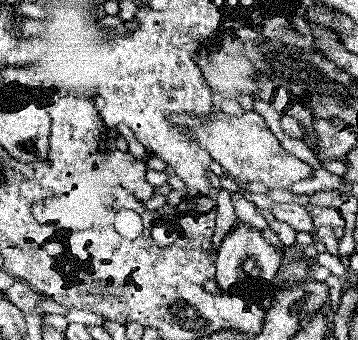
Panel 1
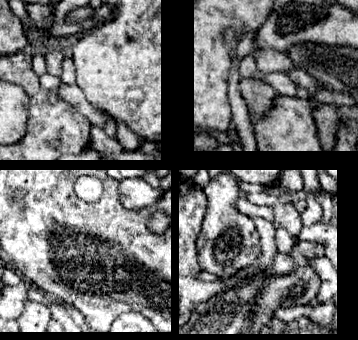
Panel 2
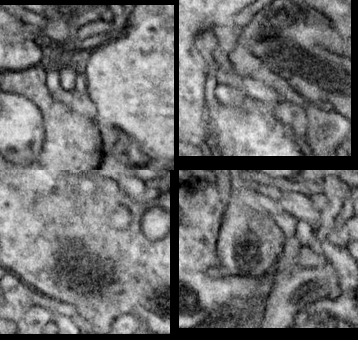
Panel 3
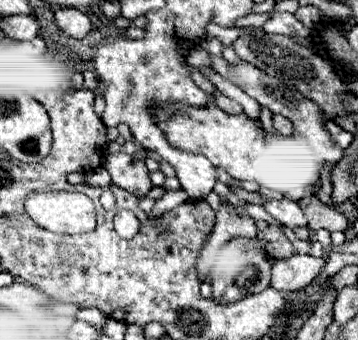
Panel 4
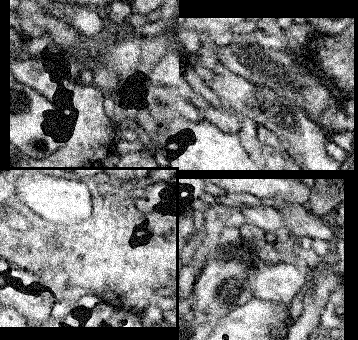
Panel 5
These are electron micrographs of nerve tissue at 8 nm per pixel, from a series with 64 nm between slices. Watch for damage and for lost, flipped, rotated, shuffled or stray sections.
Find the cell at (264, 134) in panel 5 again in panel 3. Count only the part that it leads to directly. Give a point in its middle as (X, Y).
(291, 115)

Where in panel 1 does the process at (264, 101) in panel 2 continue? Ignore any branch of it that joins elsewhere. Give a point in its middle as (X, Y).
(230, 106)

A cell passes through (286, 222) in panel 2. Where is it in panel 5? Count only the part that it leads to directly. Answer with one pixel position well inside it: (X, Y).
(269, 220)

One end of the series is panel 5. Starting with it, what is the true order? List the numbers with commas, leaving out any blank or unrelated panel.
5, 4, 1, 3, 2

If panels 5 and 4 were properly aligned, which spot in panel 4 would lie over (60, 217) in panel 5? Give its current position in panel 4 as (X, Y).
(63, 230)

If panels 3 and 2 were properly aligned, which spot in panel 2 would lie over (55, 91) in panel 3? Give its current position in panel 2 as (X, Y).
(42, 76)

